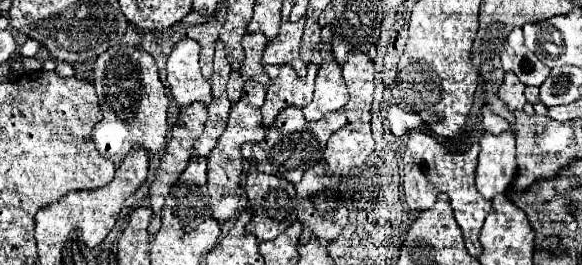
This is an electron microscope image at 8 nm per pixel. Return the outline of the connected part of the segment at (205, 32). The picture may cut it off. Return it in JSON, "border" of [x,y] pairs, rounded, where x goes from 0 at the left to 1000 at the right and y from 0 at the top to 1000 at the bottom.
{"border":[[[361,72],[361,79],[347,87],[347,94],[323,102],[323,117],[320,117],[320,140],[333,147],[347,177],[344,223],[347,223],[351,268],[361,268],[361,230],[368,215],[368,162],[375,155],[378,109],[381,109],[381,87],[371,79],[371,72]]]}

